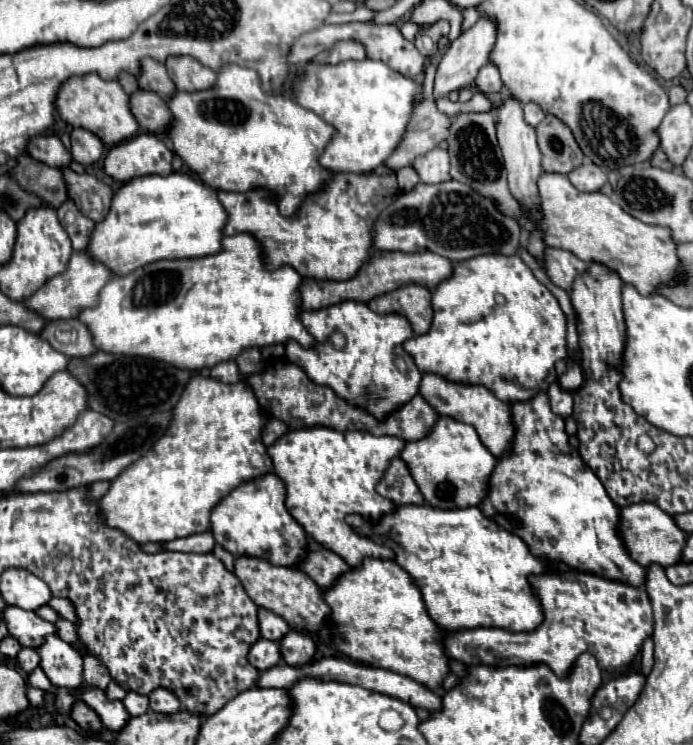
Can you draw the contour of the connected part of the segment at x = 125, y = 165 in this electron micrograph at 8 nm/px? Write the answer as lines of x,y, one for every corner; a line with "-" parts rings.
136,135
108,151
104,171
112,179
126,183
142,175
170,175
172,151
156,135

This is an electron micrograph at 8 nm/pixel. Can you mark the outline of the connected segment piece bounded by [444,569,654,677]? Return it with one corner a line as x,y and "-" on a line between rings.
572,569
532,577
530,581
544,609
544,623
536,631
528,635
506,629
464,629
446,637
446,653
466,665
530,667
544,663
558,677
566,677
582,653
592,653
606,671
626,671
646,637
652,635
652,603
644,589

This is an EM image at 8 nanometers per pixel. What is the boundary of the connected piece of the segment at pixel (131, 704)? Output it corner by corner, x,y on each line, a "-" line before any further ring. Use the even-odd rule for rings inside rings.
130,691
126,697
124,697
124,707
126,711
132,715
132,717
138,717
138,715
144,715
148,711
148,697
146,695
140,695
140,693
134,693

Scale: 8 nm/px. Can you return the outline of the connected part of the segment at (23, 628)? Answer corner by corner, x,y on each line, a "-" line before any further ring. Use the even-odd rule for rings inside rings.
8,607
2,617
8,625
10,635
16,637
22,647
38,649
48,635
54,635
58,631
54,623
44,621
34,611
24,611
20,607

